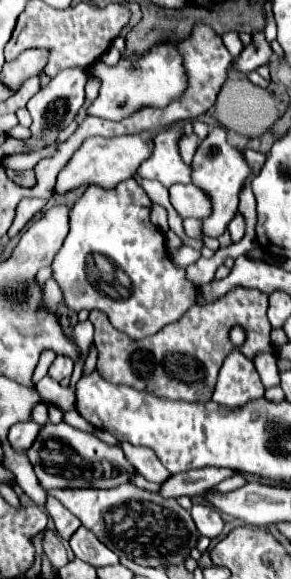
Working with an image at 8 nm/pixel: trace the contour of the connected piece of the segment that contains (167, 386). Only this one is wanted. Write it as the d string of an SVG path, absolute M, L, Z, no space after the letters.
M233 288L211 304L193 306L179 324L171 324L159 334L147 336L143 340L131 340L127 334L113 328L101 310L91 310L89 320L95 326L95 346L99 350L97 370L103 378L171 400L211 400L219 368L233 350L233 344L229 342L229 330L235 324L241 324L247 332L247 340L241 352L247 354L249 360L253 361L255 354L273 350L271 324L267 320L267 294L253 288Z

